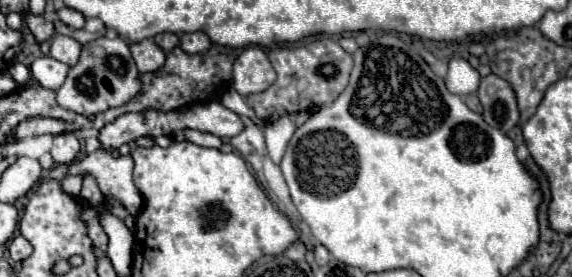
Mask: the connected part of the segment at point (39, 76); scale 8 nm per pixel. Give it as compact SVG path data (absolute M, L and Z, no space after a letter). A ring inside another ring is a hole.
M42 56L42 58L36 58L30 66L30 72L32 72L32 78L48 88L48 90L58 90L60 84L64 84L66 76L68 76L68 70L70 66L68 64L62 64L58 60L52 60L50 56Z

